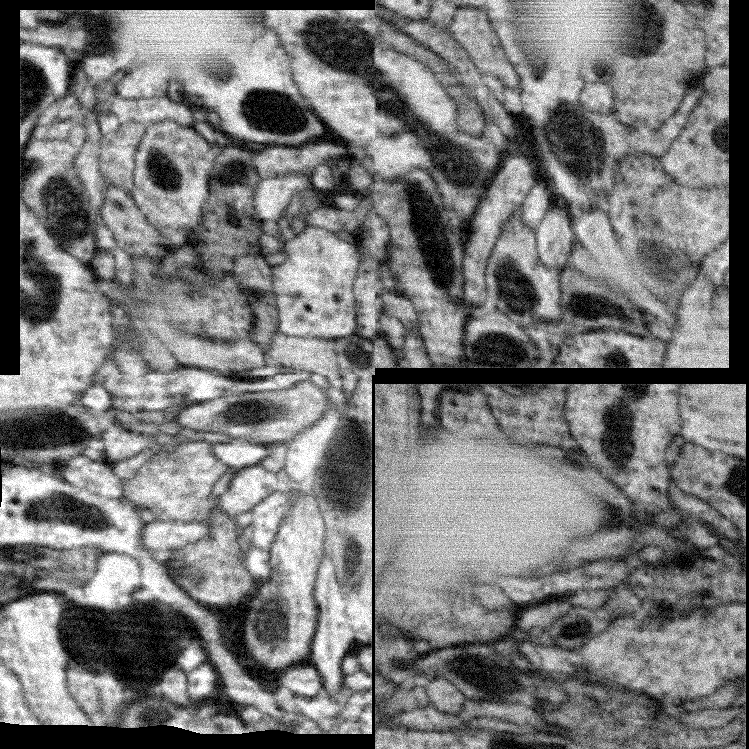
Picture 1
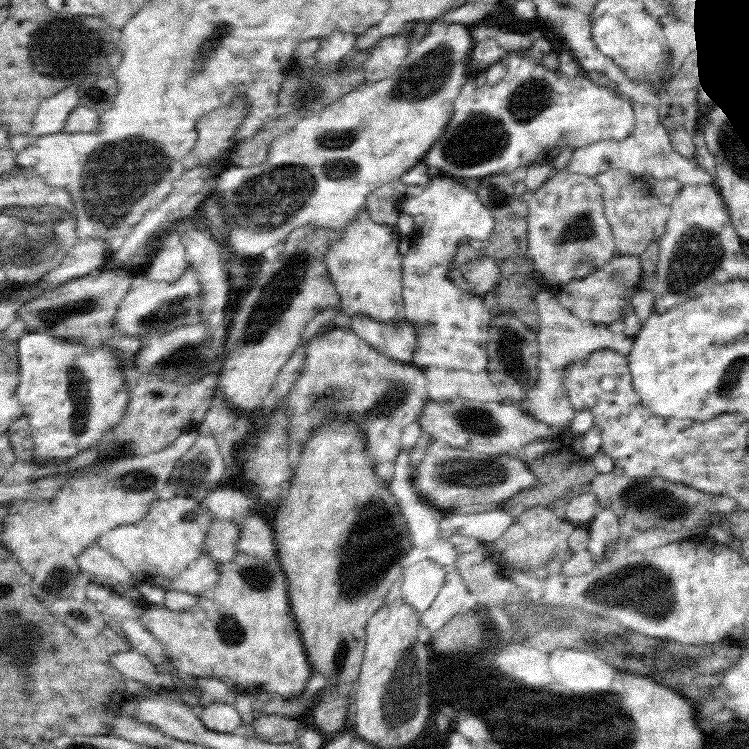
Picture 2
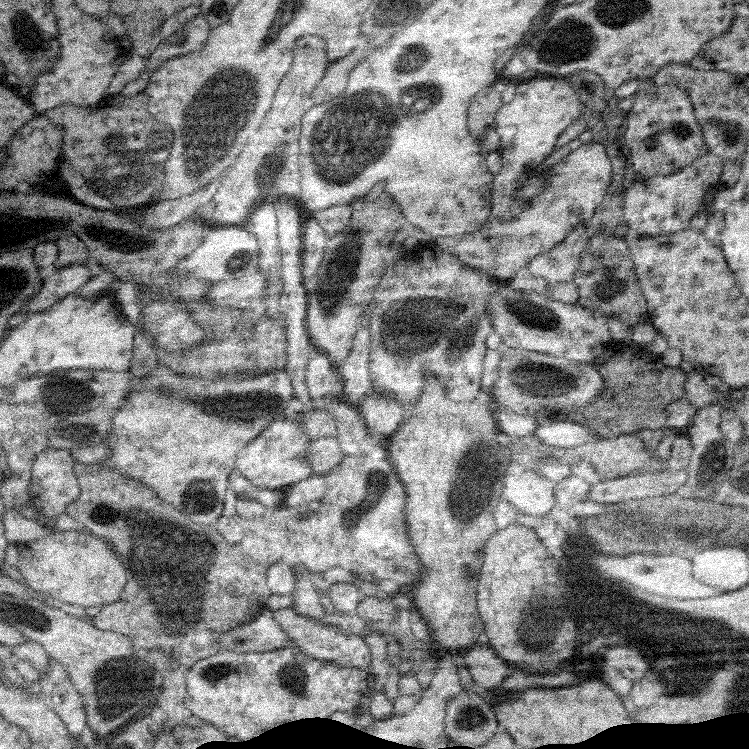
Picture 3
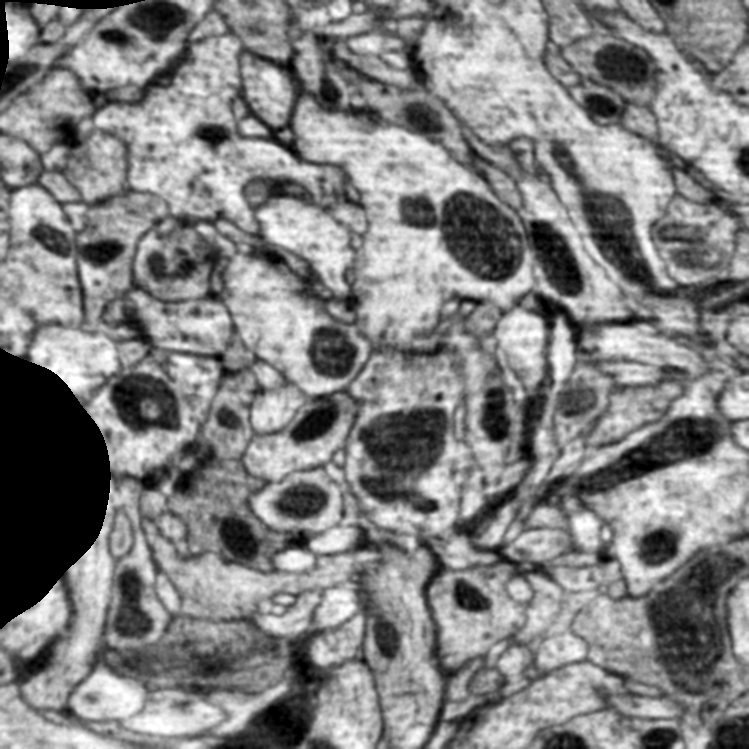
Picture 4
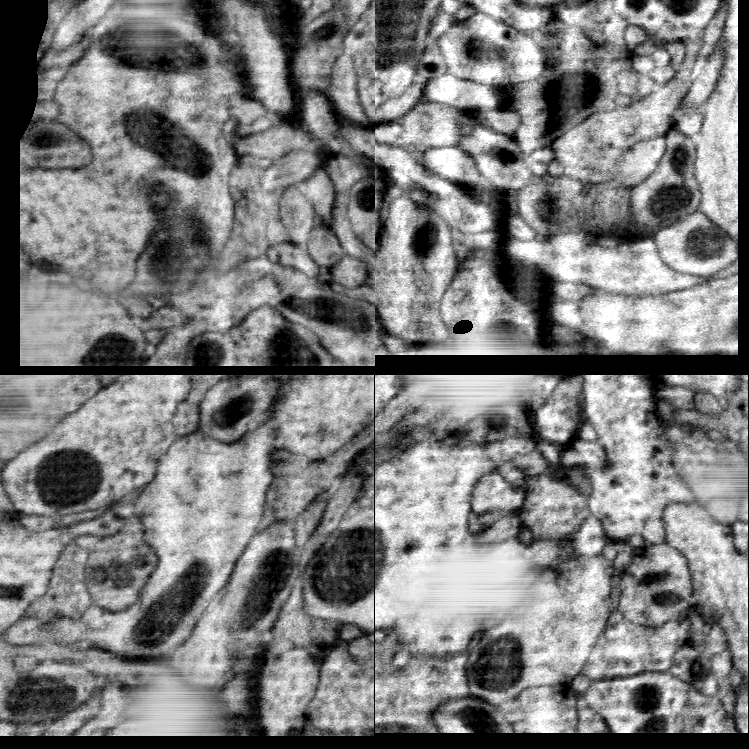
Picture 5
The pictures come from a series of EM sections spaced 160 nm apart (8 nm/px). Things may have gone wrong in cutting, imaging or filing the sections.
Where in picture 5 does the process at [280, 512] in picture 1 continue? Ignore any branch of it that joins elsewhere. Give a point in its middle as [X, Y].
[451, 162]

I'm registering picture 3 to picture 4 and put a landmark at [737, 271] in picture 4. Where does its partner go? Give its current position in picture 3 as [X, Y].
[79, 188]

